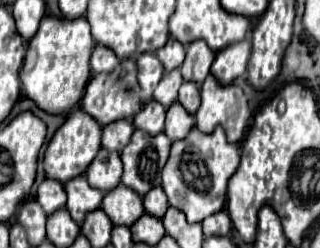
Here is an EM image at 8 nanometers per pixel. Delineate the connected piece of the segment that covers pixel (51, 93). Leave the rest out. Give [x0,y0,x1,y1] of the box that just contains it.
[20,17,94,115]

